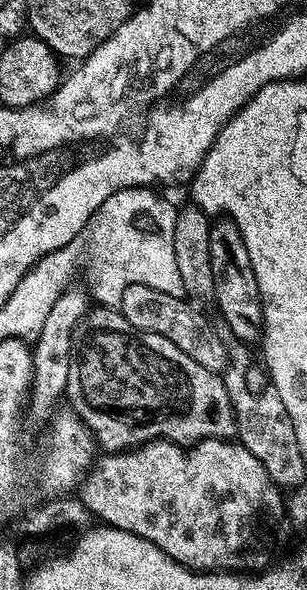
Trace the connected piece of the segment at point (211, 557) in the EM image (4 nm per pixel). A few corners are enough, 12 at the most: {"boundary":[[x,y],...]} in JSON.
{"boundary":[[240,442],[102,455],[79,499],[190,572],[260,574],[287,512]]}

